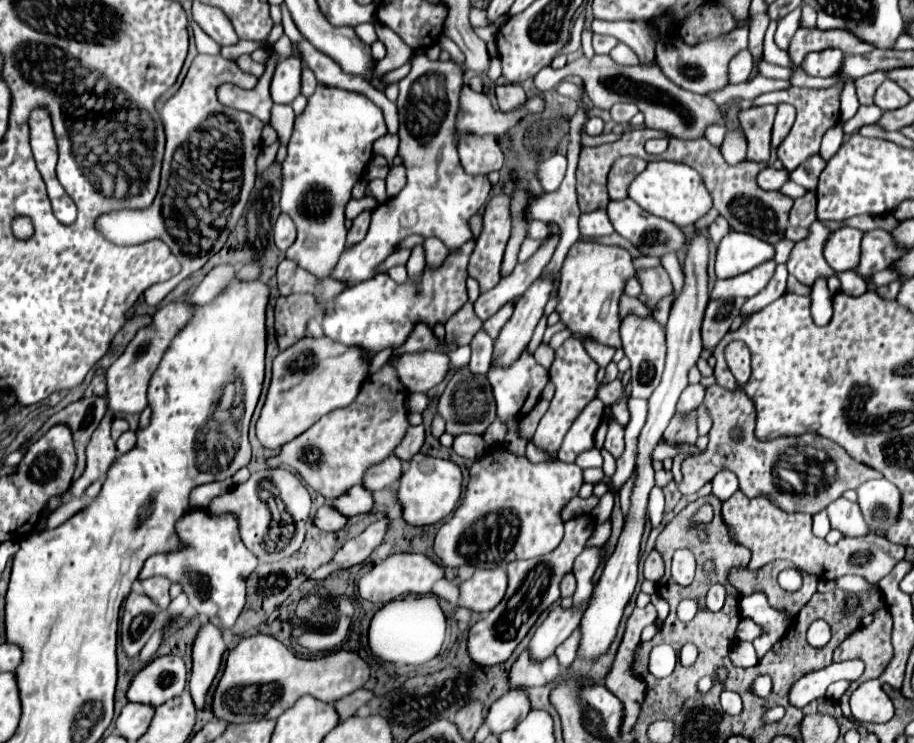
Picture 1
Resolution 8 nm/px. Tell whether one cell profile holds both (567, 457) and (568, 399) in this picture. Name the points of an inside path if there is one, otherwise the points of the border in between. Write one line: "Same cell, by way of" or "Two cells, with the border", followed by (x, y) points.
Two cells, with the border (559, 460), (559, 450), (568, 429), (580, 414), (580, 411), (596, 398)

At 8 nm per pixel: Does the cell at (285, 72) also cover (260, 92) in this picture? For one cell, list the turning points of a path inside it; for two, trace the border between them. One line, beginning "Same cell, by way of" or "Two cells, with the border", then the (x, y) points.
Two cells, with the border (275, 104), (272, 101), (270, 95), (270, 85), (280, 58)

